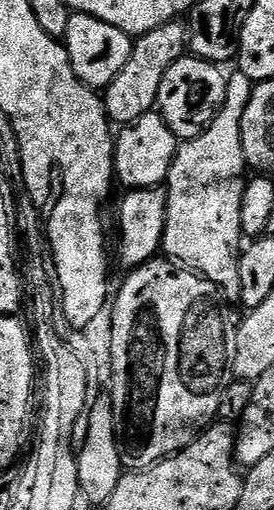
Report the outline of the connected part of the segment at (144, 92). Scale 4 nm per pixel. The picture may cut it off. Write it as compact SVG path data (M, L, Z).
M181 20L164 23L164 27L156 27L156 31L148 31L143 37L137 38L134 50L124 63L124 71L112 79L112 83L104 90L106 116L115 126L125 127L145 113L155 112L160 95L160 83L164 83L164 74L168 67L176 63L188 53L188 29Z

